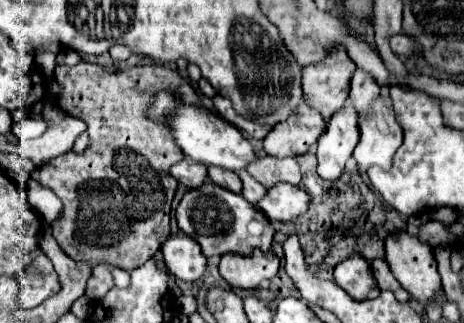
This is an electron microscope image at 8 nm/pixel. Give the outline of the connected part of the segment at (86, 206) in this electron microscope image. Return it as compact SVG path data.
M80 61L74 67L58 65L54 75L58 85L62 87L58 95L58 105L62 109L70 109L70 115L84 121L90 135L90 147L82 155L68 151L66 155L48 161L32 173L32 179L36 179L42 187L52 189L64 205L62 215L56 221L52 221L54 239L58 241L60 249L76 261L92 265L106 263L112 267L120 267L124 271L132 271L144 265L148 259L152 259L154 253L162 247L164 239L168 239L170 235L170 207L178 187L176 179L172 179L170 175L170 167L184 159L184 153L180 151L180 147L176 147L168 127L156 123L154 119L148 119L152 95L160 89L168 89L182 105L194 105L200 109L206 107L198 99L192 85L186 79L182 79L178 71L164 65L144 65L108 73L94 63Z

